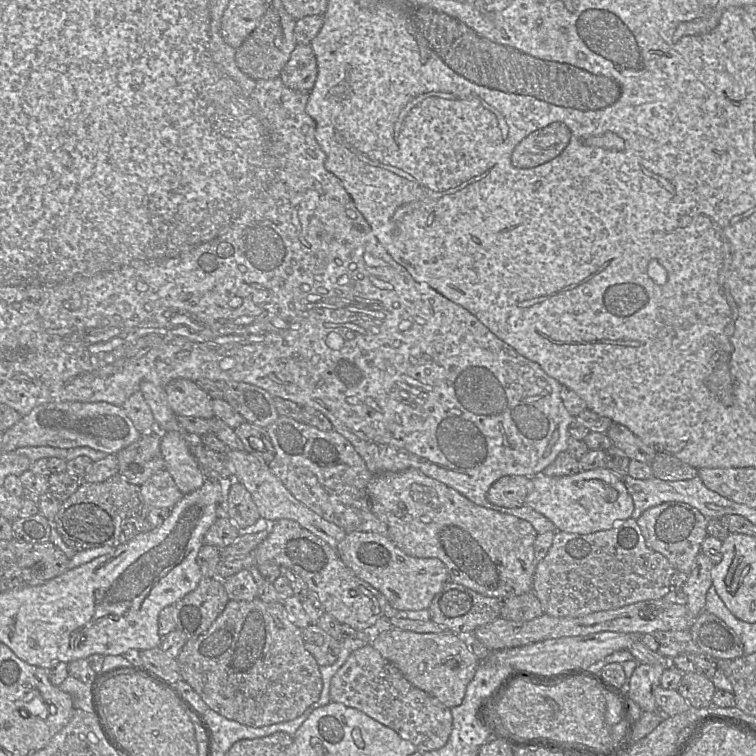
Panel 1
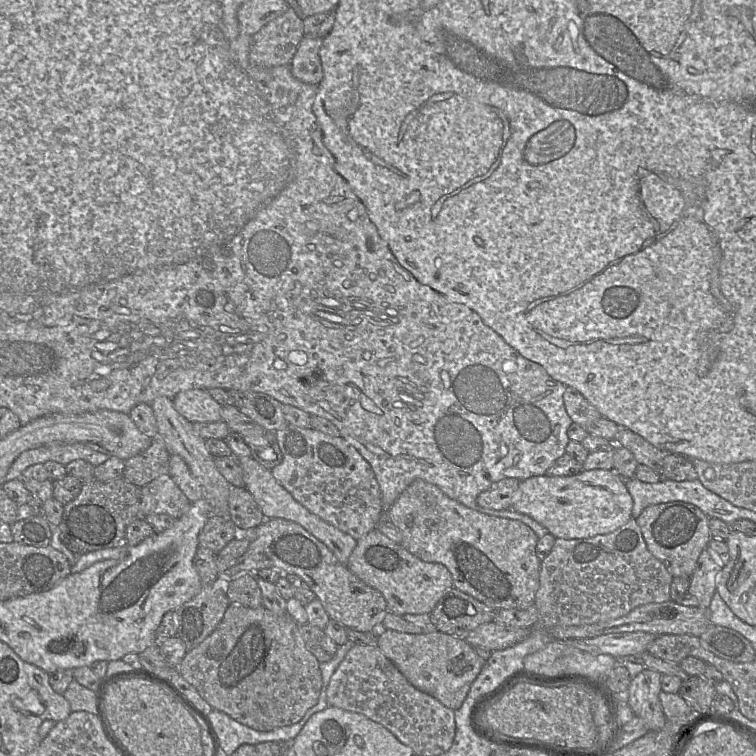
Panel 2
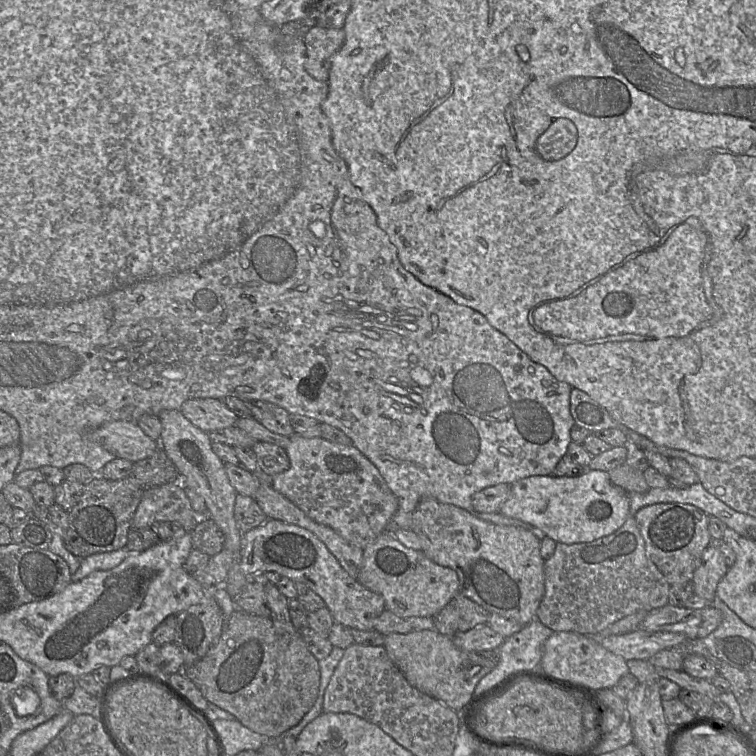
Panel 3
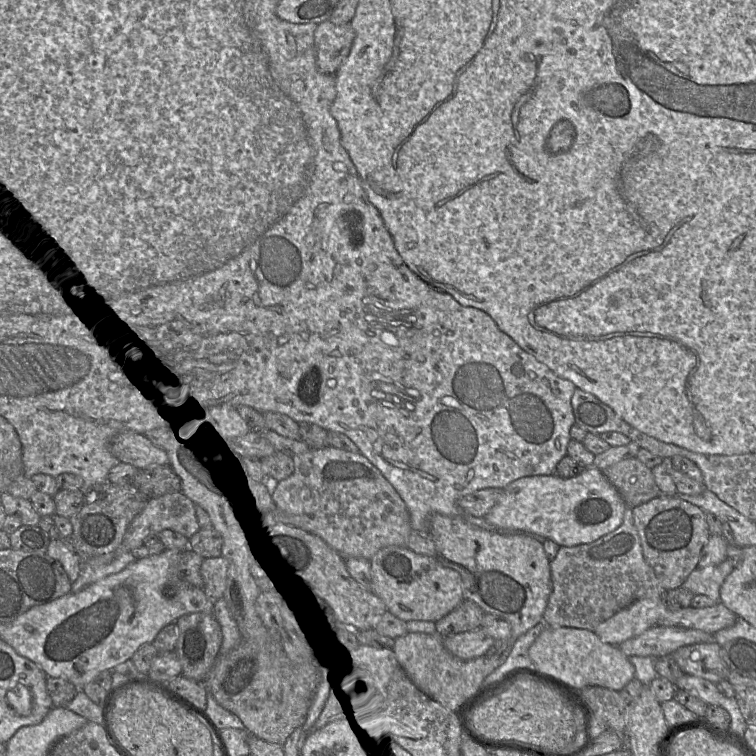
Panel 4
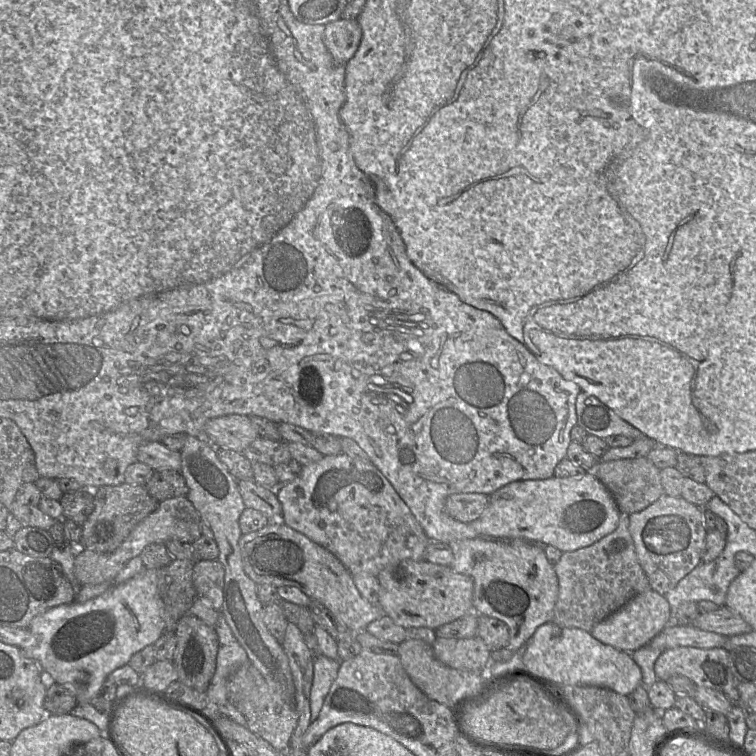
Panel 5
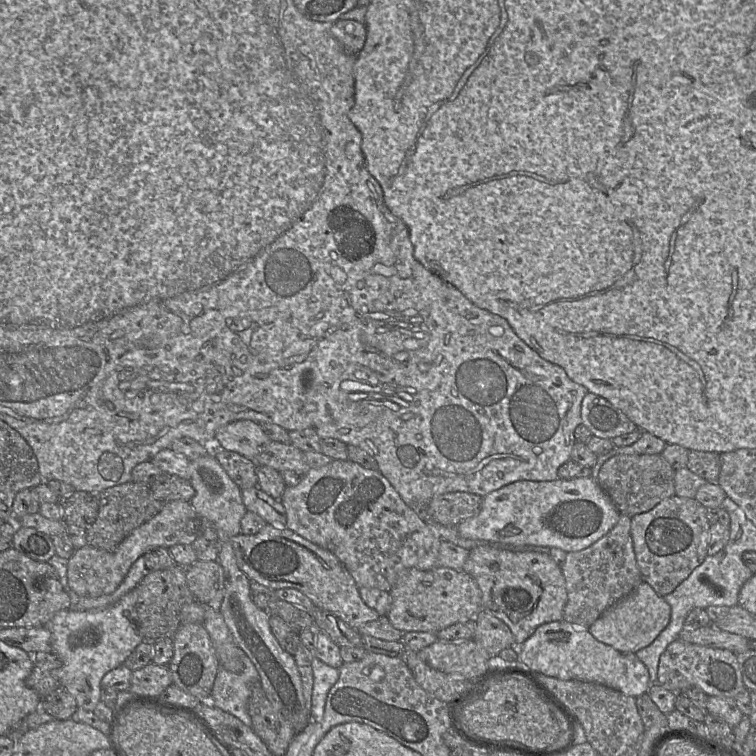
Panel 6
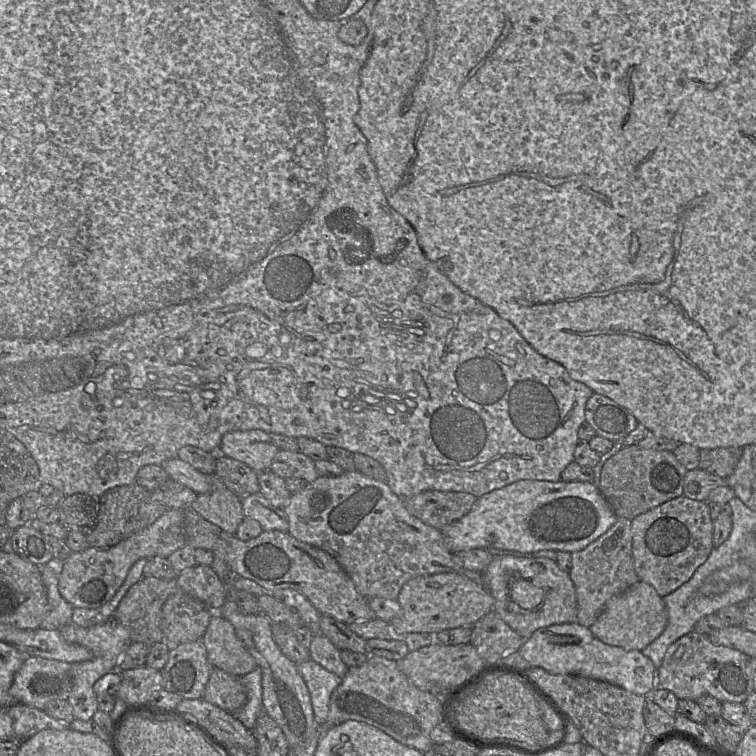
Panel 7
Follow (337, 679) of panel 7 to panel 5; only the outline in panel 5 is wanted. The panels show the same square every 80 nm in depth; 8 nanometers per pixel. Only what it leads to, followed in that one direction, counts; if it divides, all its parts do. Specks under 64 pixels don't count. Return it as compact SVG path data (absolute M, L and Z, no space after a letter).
M322 654L314 660L314 677L310 693L311 722L320 715L325 697L337 678L341 660L334 660Z

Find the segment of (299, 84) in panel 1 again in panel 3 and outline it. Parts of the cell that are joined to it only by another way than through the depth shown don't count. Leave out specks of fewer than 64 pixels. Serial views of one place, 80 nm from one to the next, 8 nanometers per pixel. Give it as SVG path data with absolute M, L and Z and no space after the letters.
M311 26L304 36L306 47L305 69L319 81L328 81L331 61L345 42L343 28Z

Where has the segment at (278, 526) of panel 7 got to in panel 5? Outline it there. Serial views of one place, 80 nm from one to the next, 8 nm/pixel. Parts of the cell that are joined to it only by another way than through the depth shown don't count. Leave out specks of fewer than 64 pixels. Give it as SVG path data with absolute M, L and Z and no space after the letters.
M253 479L238 481L238 488L245 507L260 511L270 521L281 520L282 507L274 489L265 488Z

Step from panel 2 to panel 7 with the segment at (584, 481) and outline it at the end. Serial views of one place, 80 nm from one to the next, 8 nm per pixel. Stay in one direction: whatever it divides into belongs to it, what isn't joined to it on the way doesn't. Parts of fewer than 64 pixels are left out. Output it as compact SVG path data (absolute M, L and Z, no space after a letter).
M524 479L484 494L466 515L442 533L447 549L454 554L476 548L572 553L583 550L604 534L617 518L592 482Z

